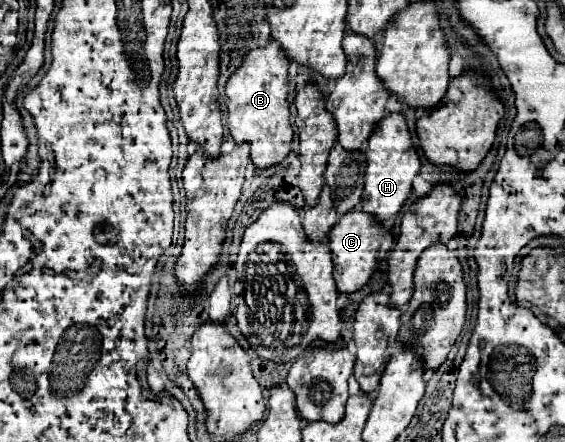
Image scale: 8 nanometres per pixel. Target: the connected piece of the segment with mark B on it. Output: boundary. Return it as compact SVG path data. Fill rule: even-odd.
M267 38L265 46L255 46L243 56L241 66L229 76L227 86L227 126L235 142L251 144L251 160L263 170L279 164L291 150L293 128L289 110L289 58L277 40Z

